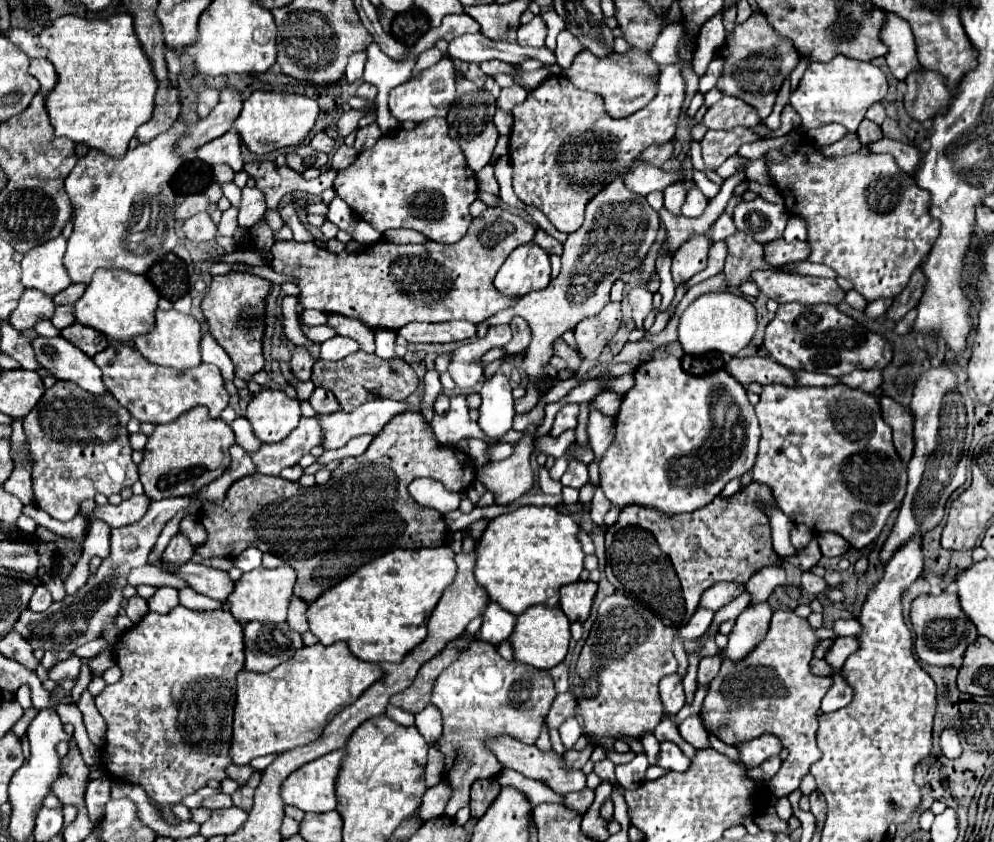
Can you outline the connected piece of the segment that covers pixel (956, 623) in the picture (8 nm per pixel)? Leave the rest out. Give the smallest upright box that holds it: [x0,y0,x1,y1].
[911,593,977,667]

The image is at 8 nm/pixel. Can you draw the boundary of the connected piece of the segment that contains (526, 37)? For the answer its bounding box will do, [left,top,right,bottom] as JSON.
[517,15,547,47]

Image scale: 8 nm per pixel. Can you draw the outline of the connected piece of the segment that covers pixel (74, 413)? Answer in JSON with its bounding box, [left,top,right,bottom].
[23,381,139,521]

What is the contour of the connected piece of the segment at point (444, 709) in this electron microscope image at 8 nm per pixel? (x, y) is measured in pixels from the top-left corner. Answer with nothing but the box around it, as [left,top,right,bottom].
[431,639,557,817]

